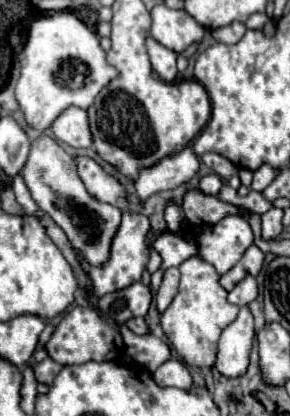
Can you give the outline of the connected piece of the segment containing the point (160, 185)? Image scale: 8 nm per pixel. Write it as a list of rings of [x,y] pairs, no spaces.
[[[187,146],[181,154],[167,156],[167,160],[161,160],[155,168],[141,172],[139,180],[135,182],[139,202],[143,204],[155,192],[171,190],[189,182],[199,172],[199,164],[199,156]]]

